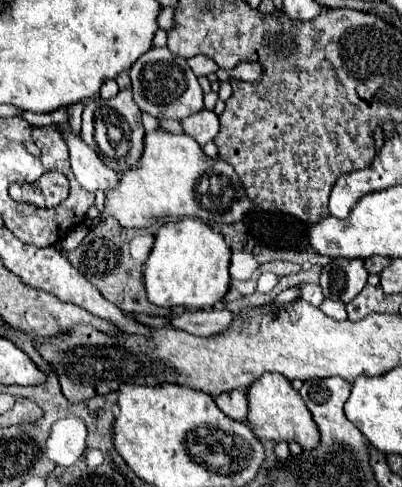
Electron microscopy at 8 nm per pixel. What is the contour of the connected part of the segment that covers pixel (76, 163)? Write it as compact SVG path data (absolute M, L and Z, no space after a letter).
M62 124L58 130L68 144L72 172L86 190L96 192L108 190L108 186L116 186L116 172L104 166L100 156L78 134L74 134L70 124Z

